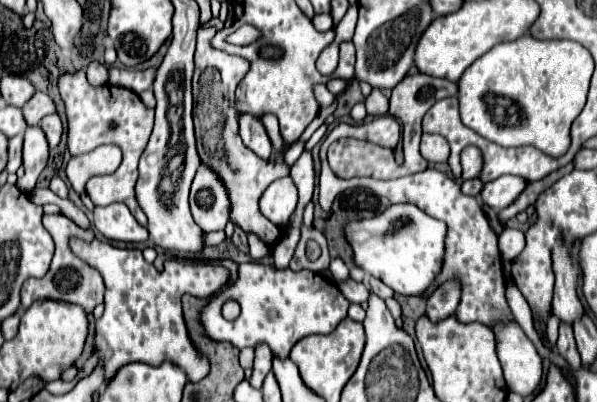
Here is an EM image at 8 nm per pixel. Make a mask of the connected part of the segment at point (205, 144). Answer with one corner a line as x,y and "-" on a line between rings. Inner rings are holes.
200,27
198,45
196,45
194,54
192,93
196,105
198,105
198,95
200,95
200,85
202,85
202,115
196,113
193,117
200,159
204,165
218,171
218,175
224,179
224,183
228,183
228,191
230,191
230,199
232,199
230,219
238,227
242,227
246,233
254,231
256,235
260,235
260,239
266,245
274,247
282,235
282,229
260,215
258,199
272,181
286,177
290,169
286,167
286,163
262,161
252,151
248,151
248,147
244,147
244,143
238,135
238,117
234,113
234,89
240,83
240,79
248,73
248,61
242,57
228,55
224,51
210,49
210,39
214,37
214,33
216,31
212,27

